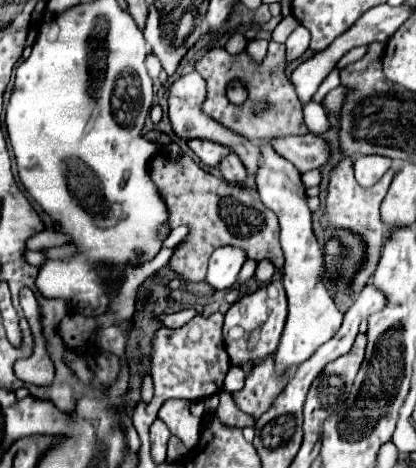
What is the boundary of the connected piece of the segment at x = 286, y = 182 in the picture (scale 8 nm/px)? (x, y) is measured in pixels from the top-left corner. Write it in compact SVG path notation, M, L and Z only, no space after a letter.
M261 142L261 158L257 170L257 190L261 202L273 210L281 224L281 248L285 254L283 266L283 286L289 300L289 316L281 336L281 344L275 352L275 362L279 372L287 372L305 362L313 352L337 332L343 320L343 312L337 310L323 284L323 252L313 234L311 210L307 206L305 184L301 172L283 156L277 156L269 142Z

